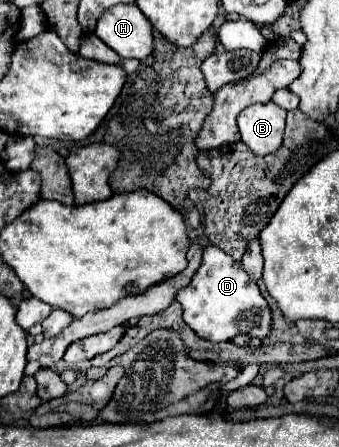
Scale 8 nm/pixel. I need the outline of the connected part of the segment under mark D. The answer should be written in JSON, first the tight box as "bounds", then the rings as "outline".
{"bounds":[176,245,270,341],"outline":[[[206,245],[202,263],[192,281],[176,293],[176,301],[182,305],[184,321],[196,331],[196,335],[208,341],[228,341],[236,333],[250,333],[252,337],[266,337],[270,331],[270,309],[260,295],[258,285],[246,275],[238,261],[230,259],[214,245]]]}

